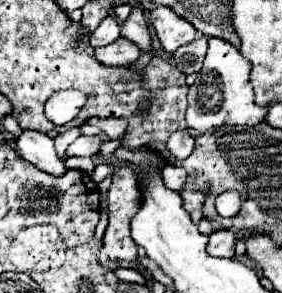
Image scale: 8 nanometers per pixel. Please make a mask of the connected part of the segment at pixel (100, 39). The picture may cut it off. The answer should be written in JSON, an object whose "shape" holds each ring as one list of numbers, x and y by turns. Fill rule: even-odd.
{"shape":[[106,16,106,18,102,20,102,26,98,26,98,28,90,34,90,44,92,44,94,48,106,46,106,44,114,42,118,36,120,36,120,26,118,26,116,18,114,18,114,16]]}

